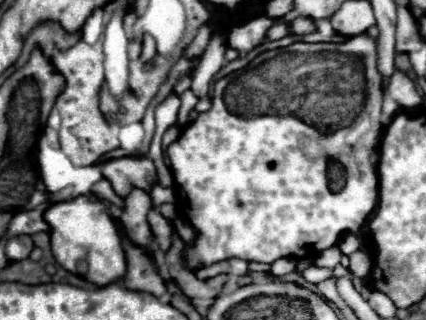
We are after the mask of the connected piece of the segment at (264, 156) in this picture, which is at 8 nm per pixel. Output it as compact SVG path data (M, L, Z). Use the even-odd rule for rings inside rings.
M358 34L342 44L304 44L294 42L278 52L348 52L362 60L366 66L366 103L364 110L354 120L352 126L341 128L333 134L323 134L312 126L306 126L294 116L258 116L258 118L238 118L232 116L223 100L231 77L226 76L214 84L211 108L198 114L198 118L186 126L176 142L168 146L170 168L176 182L178 204L188 210L188 222L196 230L196 244L186 246L188 268L196 270L202 264L214 264L228 258L256 260L272 264L278 258L310 258L318 256L322 250L340 242L344 234L358 234L366 218L372 214L378 202L378 142L382 134L380 118L384 89L382 74L376 66L376 40L368 34ZM329 160L340 162L345 169L346 183L340 192L330 192L327 168Z

